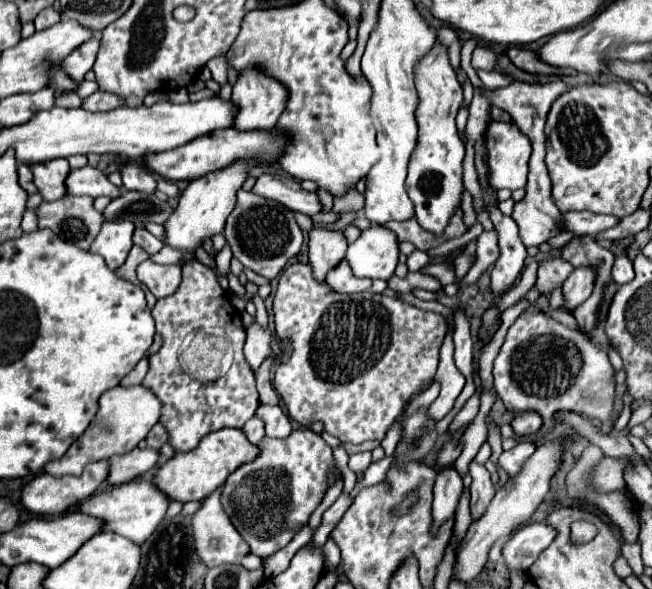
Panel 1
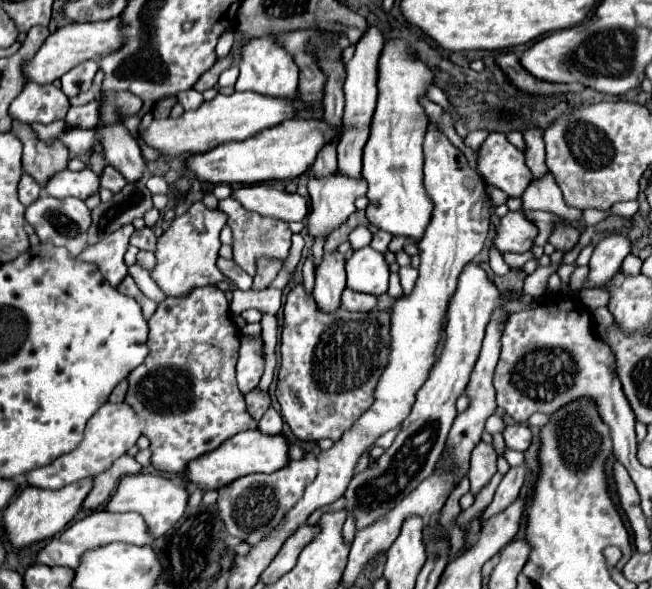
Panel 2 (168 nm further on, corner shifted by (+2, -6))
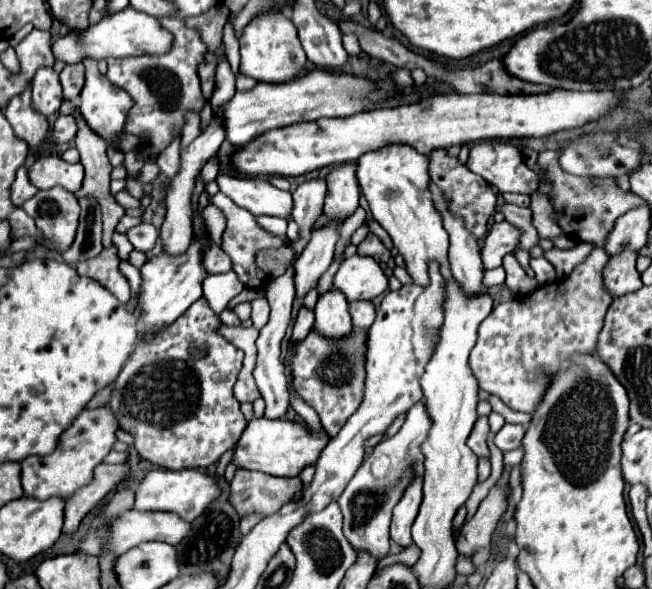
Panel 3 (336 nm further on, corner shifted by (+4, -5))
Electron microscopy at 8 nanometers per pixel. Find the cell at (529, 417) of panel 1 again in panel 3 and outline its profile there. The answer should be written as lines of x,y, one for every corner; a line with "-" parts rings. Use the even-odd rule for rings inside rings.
506,423
494,437
494,443
500,451
510,451
510,449
518,449
522,445
522,437
524,437
526,429
522,425
512,425

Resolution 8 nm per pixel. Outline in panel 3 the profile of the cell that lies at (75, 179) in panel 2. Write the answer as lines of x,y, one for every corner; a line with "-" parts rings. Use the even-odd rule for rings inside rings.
44,155
32,163
28,169
30,183
38,189
52,189
56,185
76,193
82,187
84,169
80,163
66,163
58,155

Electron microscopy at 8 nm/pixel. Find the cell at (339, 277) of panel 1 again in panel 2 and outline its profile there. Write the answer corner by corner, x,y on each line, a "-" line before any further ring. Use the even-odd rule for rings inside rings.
344,288
342,306
350,312
368,312
376,306
376,298
372,298
372,294
360,294
360,292

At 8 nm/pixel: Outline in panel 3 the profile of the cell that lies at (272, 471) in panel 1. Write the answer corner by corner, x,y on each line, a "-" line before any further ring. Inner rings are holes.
238,469
230,485
230,503
240,517
246,513
276,513
302,487
298,477
274,477
260,471

